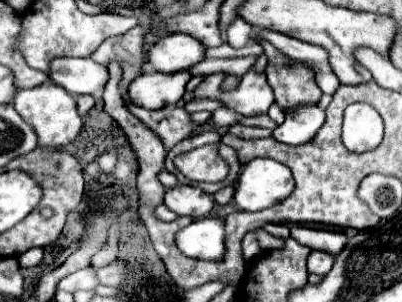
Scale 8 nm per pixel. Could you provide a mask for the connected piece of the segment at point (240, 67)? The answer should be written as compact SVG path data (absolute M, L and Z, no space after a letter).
M241 57L241 58L204 58L202 64L196 64L190 68L190 72L194 76L200 74L212 74L212 72L226 72L226 74L241 77L244 75L256 62L256 57Z

